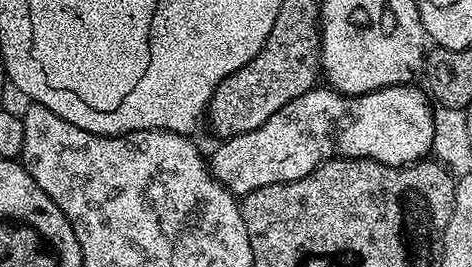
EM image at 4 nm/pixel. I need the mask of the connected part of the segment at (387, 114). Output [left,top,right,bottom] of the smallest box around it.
[210,85,434,197]

